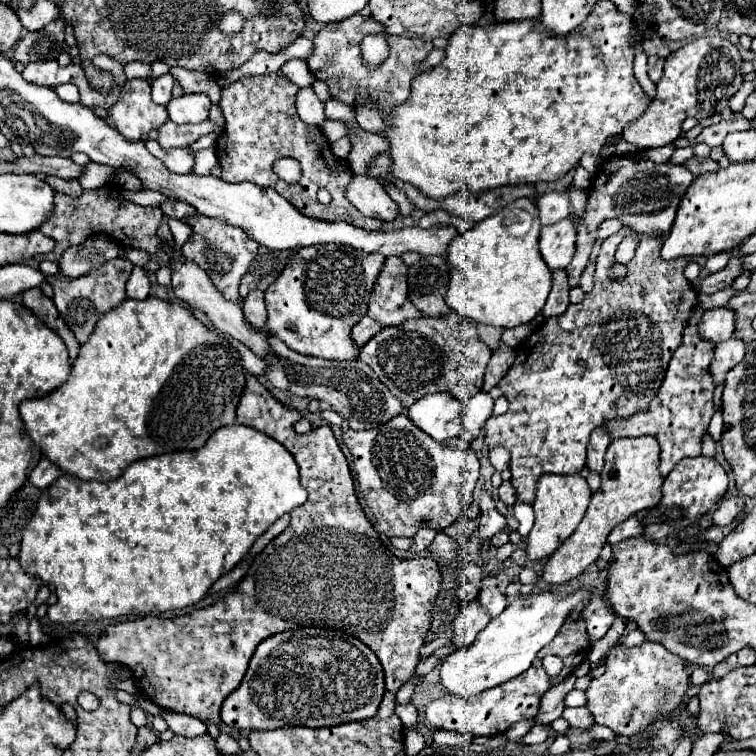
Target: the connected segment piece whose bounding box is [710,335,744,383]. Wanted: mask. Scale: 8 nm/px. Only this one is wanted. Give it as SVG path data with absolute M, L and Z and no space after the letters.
M732 335L732 339L726 339L724 343L718 343L714 349L714 359L710 363L710 371L716 383L720 383L724 379L724 373L728 373L734 365L738 365L744 357L744 341L736 339Z

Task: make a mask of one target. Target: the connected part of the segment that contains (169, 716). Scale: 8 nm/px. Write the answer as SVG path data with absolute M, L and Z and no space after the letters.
M162 711L160 713L162 719L168 723L168 727L182 737L198 737L208 733L206 723L196 719L196 717L188 717L188 715L180 715L180 713L170 713L170 711Z

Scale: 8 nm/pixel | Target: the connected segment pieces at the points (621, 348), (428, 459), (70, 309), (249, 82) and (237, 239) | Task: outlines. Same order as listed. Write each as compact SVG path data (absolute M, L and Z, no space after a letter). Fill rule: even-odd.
M622 227L602 243L600 255L596 259L594 289L586 293L582 303L570 303L562 315L548 317L546 323L516 349L512 367L498 383L510 407L504 415L490 417L486 421L484 443L488 449L504 447L510 451L508 467L512 471L510 481L516 489L516 501L534 501L534 485L542 473L580 473L586 465L586 447L592 429L602 425L604 419L628 417L648 407L650 399L656 395L664 379L664 371L672 353L682 341L682 331L688 323L690 311L698 303L698 293L684 277L684 269L690 259L666 261L660 257L666 235L638 235L640 245L636 249L636 255L628 263L628 273L620 279L612 279L610 269L616 263L616 247L622 239L634 235L638 233L630 227Z
M400 413L370 431L348 429L342 439L354 457L356 479L378 523L378 531L388 537L414 537L422 527L442 531L472 503L480 463L470 443L462 437L438 443L416 429L406 413Z
M112 259L108 261L104 267L100 267L98 271L94 273L88 273L84 277L78 277L78 279L62 279L56 275L52 279L48 279L48 283L54 285L54 303L62 315L62 319L66 321L66 325L72 329L72 333L76 335L78 343L86 343L90 333L94 331L96 327L96 321L106 313L110 311L112 307L120 305L124 299L126 299L126 281L132 273L132 263L128 259Z
M278 73L242 77L236 83L222 89L220 109L226 119L226 127L220 133L214 149L222 167L222 179L232 181L254 181L262 187L276 189L284 199L288 199L300 213L324 219L324 221L348 221L356 227L378 231L382 229L380 219L370 219L360 215L352 203L344 197L344 189L350 181L350 167L344 159L338 159L320 129L314 129L300 121L296 113L296 93L298 87ZM278 157L294 157L302 165L302 177L296 185L284 183L274 171L272 163ZM318 189L328 189L332 195L330 205L322 205L316 199Z
M202 215L202 217L184 219L184 221L194 227L194 235L182 247L184 259L196 263L198 267L202 267L208 273L210 281L214 283L214 287L220 289L224 299L228 299L228 301L238 305L240 303L240 295L238 295L240 279L248 271L248 267L252 265L260 245L256 241L252 241L240 227L224 223L220 219L208 219L208 217Z

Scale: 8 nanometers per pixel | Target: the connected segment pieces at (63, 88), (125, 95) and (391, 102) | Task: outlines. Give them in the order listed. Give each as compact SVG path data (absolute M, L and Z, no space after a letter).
M58 85L56 93L58 93L60 99L64 99L68 103L80 103L80 97L78 97L80 91L78 91L76 85Z
M148 79L126 81L120 91L120 99L104 117L104 121L112 123L120 135L136 141L140 141L142 135L150 133L152 129L158 129L162 123L166 123L166 119L166 107L152 103Z
M352 15L344 21L324 25L324 29L314 37L316 49L308 57L308 67L312 75L328 85L332 99L338 99L350 107L360 107L374 101L378 103L378 111L382 117L390 115L394 107L398 107L400 103L408 99L410 83L420 73L418 67L426 61L428 53L434 47L430 41L424 41L424 39L406 37L406 35L386 35L390 43L390 55L376 71L368 71L362 65L362 59L358 55L358 43L364 35L384 31L384 29L386 27L382 23L364 15Z

